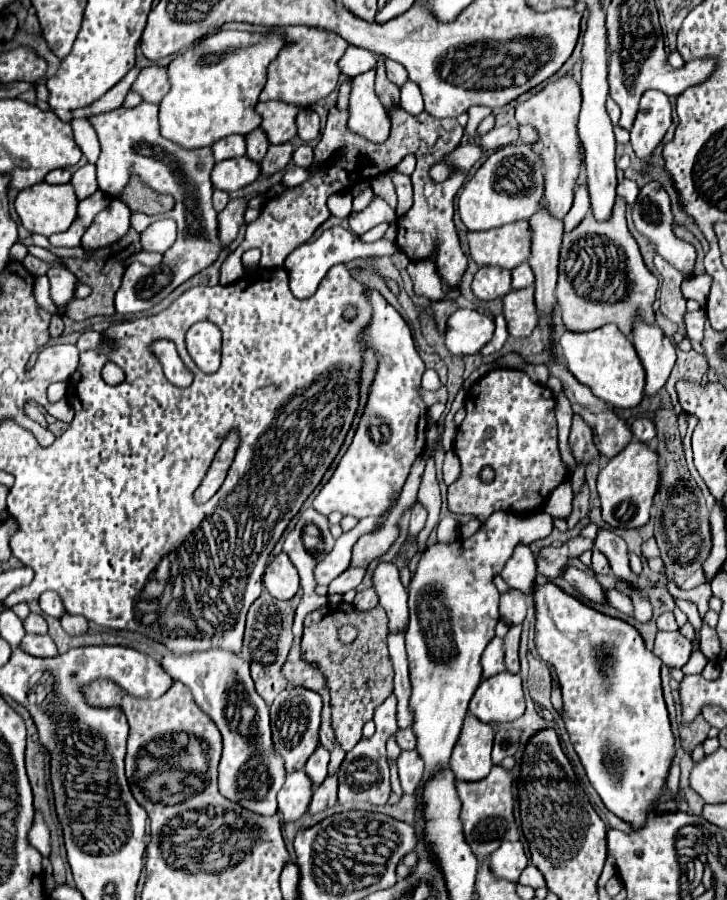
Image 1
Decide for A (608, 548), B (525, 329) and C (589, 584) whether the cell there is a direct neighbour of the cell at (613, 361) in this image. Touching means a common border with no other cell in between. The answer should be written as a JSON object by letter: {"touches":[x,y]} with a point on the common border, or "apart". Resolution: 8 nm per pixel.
{"A":"apart","B":"apart","C":"apart"}

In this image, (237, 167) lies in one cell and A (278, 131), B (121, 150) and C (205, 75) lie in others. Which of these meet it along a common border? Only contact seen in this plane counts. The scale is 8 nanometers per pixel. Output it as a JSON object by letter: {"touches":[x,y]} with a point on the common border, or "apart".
{"A":"apart","B":{"touches":[210,176]},"C":"apart"}

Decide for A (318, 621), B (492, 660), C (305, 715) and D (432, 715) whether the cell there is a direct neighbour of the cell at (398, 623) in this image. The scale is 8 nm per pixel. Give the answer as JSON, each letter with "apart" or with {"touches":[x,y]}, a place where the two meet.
{"A":{"touches":[386,615]},"B":"apart","C":"apart","D":{"touches":[408,609]}}

